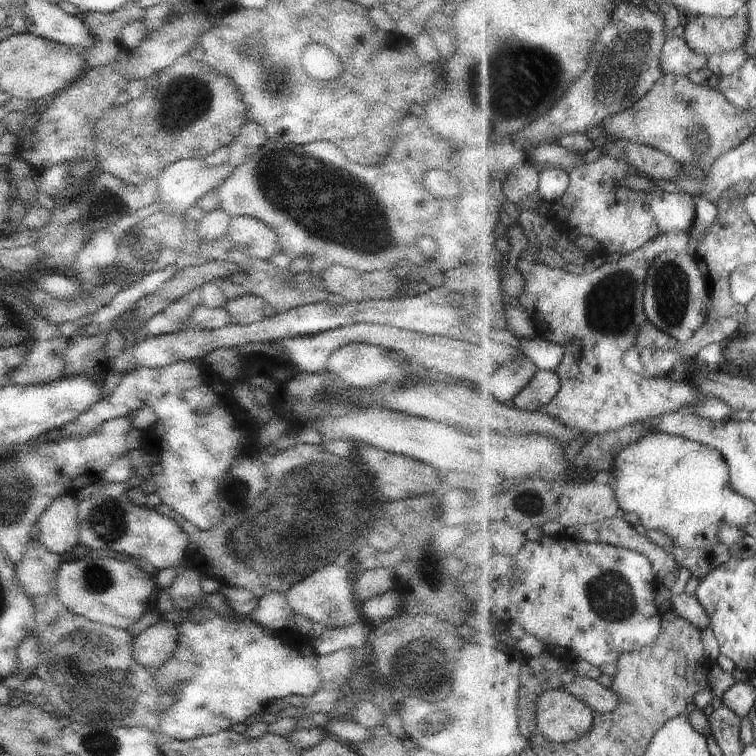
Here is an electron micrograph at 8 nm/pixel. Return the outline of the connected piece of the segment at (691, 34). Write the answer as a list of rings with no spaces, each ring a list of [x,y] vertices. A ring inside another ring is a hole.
[[[748,11],[733,17],[697,15],[685,18],[685,39],[696,51],[709,57],[741,49],[751,33]]]

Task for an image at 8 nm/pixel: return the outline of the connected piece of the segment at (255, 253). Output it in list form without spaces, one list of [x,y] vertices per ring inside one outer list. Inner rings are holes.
[[[250,215],[231,217],[229,237],[248,256],[248,260],[269,261],[281,250],[277,234],[260,219]]]

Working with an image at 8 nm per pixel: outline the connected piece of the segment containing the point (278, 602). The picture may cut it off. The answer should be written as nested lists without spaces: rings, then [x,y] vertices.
[[[269,592],[257,602],[250,620],[279,633],[283,629],[296,629],[294,616],[296,613],[287,601],[285,593]]]

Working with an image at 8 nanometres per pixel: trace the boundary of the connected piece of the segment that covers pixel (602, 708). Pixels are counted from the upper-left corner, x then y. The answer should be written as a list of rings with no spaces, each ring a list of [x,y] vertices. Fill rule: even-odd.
[[[574,676],[562,688],[587,702],[597,713],[616,710],[621,701],[621,696],[612,687],[608,688],[589,676]]]

